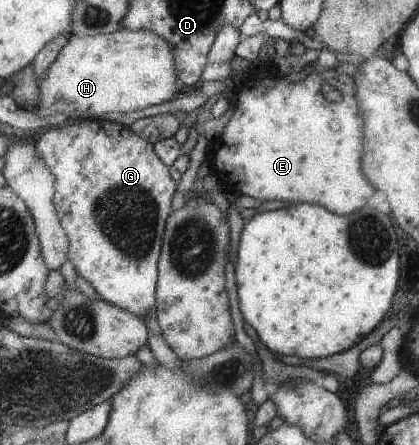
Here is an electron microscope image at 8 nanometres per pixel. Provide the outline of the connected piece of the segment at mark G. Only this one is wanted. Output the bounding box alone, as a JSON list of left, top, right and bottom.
[35,118,175,321]

